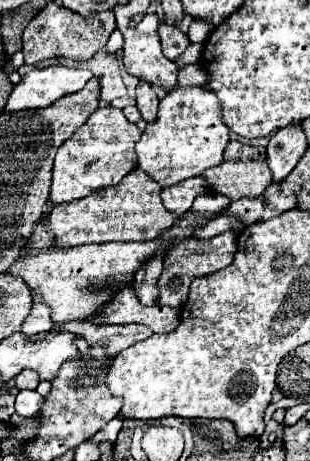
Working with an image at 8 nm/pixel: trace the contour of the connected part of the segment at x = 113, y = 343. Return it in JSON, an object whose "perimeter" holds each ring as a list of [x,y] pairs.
{"perimeter":[[[70,322],[66,326],[54,327],[55,332],[72,332],[72,334],[78,334],[82,336],[90,346],[96,346],[96,344],[106,344],[110,346],[110,354],[116,356],[120,354],[122,350],[126,350],[128,346],[152,336],[152,330],[146,328],[144,324],[122,324],[122,326],[116,326],[116,324],[102,324],[102,326],[96,326],[92,322]]]}

